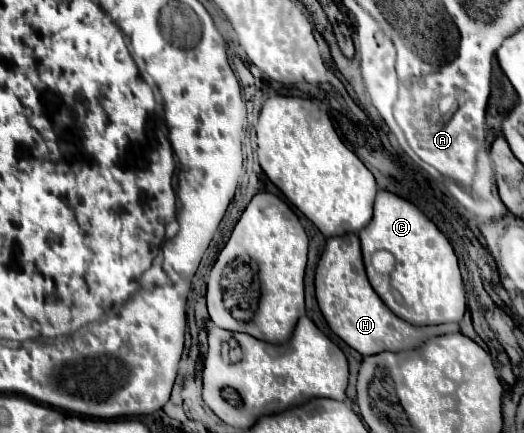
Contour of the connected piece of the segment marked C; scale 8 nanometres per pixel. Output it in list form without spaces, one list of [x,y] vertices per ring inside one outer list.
[[[377,191],[373,219],[367,227],[363,227],[363,231],[359,231],[359,239],[367,277],[377,295],[397,317],[413,325],[457,323],[463,319],[467,311],[467,297],[453,247],[435,223],[413,203],[389,191]]]

